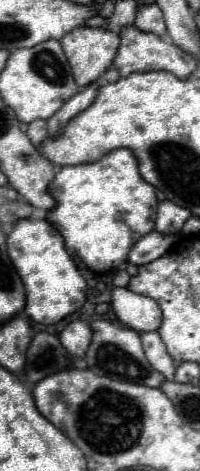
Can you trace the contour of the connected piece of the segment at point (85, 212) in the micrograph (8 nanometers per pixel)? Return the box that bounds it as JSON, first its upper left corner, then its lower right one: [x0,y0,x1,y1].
[46,148,156,272]

